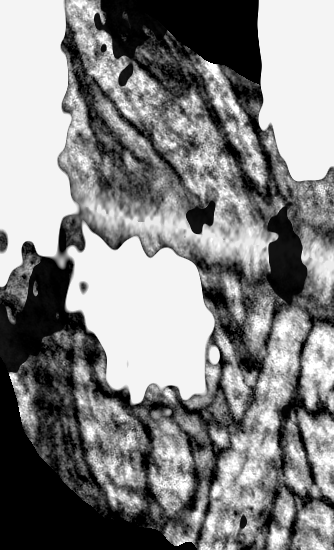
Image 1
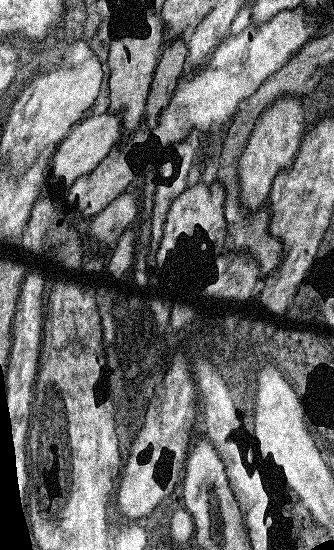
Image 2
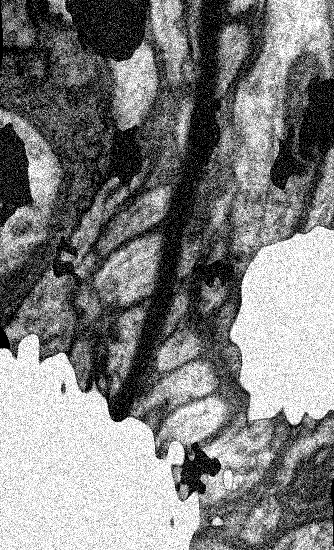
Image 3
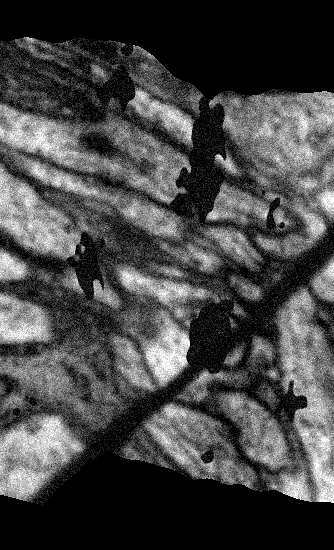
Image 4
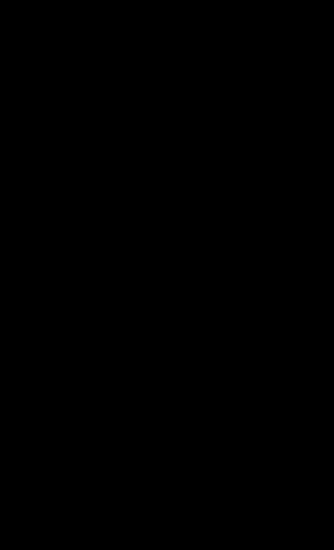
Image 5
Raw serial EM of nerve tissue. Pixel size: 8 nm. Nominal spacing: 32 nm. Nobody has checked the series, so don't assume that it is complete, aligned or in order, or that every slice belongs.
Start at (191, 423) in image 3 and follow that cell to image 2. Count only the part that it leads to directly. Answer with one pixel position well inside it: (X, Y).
(88, 142)

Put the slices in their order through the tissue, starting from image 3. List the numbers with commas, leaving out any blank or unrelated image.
3, 2, 1, 4

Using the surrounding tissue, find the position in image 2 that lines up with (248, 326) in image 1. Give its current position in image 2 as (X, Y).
(129, 215)

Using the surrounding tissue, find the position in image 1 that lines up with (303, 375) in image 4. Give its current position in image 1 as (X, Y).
(243, 459)

